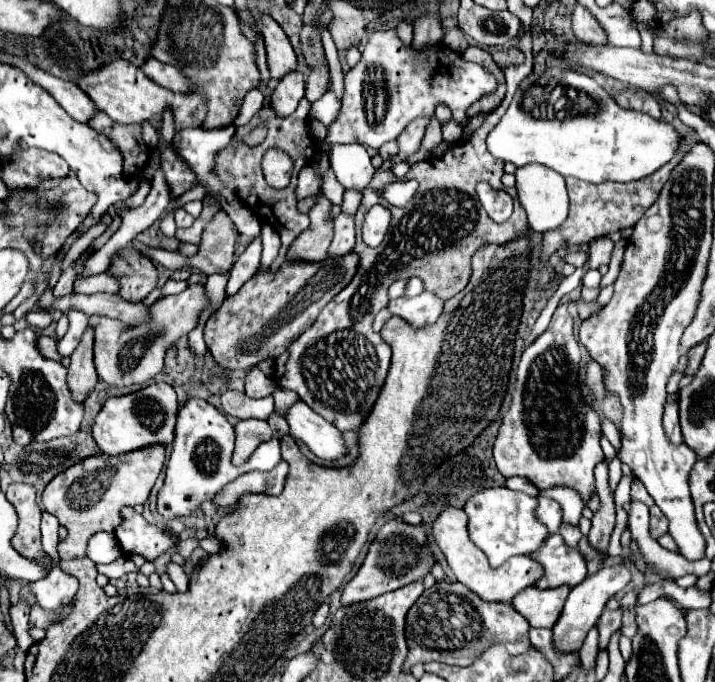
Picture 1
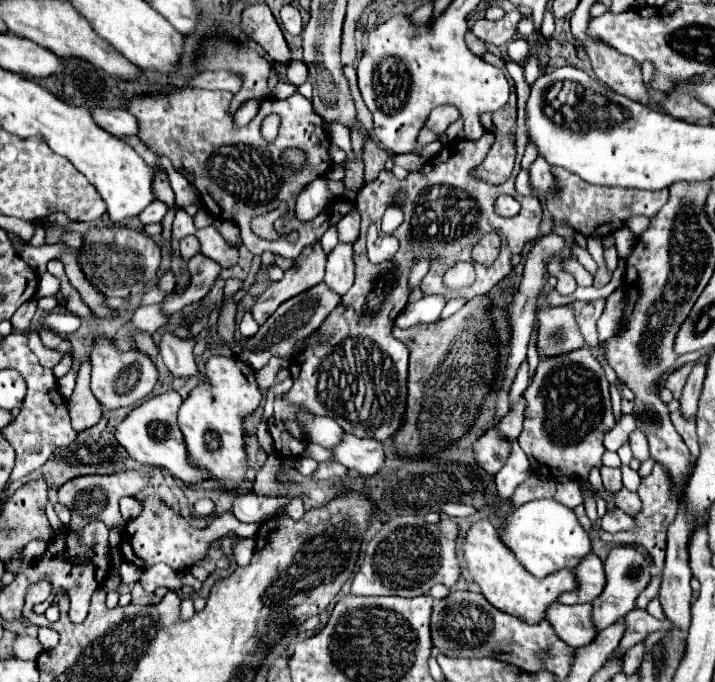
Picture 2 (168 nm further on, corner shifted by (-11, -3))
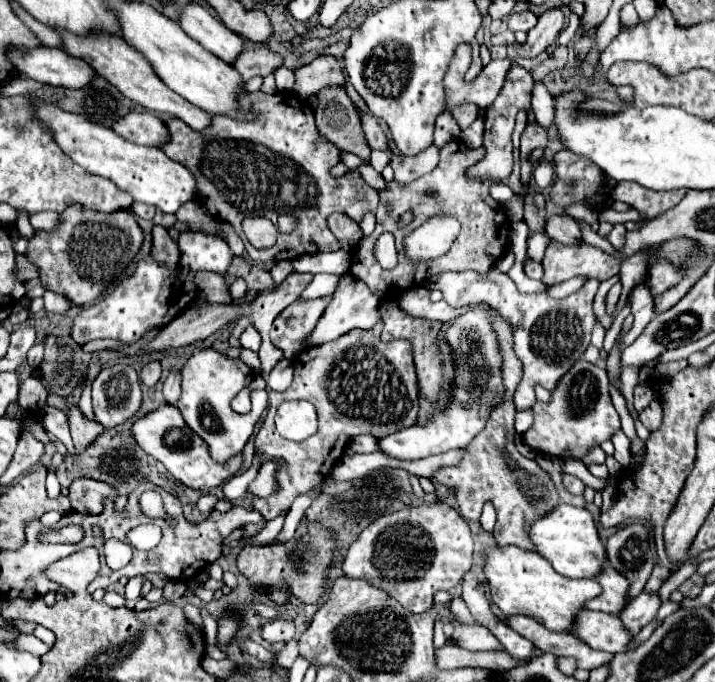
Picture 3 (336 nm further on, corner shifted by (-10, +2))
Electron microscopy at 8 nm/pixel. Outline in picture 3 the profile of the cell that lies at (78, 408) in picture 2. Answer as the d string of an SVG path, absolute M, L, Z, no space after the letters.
M51 393L47 403L51 407L57 407L61 409L67 419L69 419L69 429L71 429L71 437L73 437L73 443L75 443L75 449L81 453L95 437L99 437L103 433L103 425L101 423L95 423L95 419L87 419L79 405L77 403L69 403L69 399L57 395L57 393Z

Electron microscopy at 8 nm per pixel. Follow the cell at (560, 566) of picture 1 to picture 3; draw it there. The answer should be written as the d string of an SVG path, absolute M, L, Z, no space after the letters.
M609 563L603 565L603 571L599 571L599 585L601 585L601 595L597 595L595 599L589 599L585 603L587 609L595 609L595 611L605 611L605 613L613 613L619 615L621 609L625 607L627 599L627 579L617 573Z

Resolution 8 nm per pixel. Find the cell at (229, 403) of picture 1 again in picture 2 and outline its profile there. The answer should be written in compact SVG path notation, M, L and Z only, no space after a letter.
M172 332L162 334L160 342L160 354L164 358L166 368L174 378L188 378L188 376L198 376L199 371L192 356L194 340L180 340Z

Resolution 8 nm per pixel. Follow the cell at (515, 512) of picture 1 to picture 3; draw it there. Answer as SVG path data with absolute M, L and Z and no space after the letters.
M559 503L553 511L535 519L535 523L531 523L529 537L535 545L535 551L543 555L543 559L547 559L557 573L567 575L571 579L595 577L607 559L595 521L587 509Z

